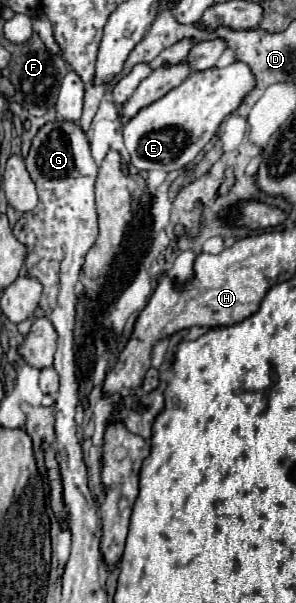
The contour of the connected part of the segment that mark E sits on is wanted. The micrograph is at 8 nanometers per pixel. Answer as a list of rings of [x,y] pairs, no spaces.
[[[233,62],[227,68],[211,68],[189,74],[189,78],[167,92],[167,96],[143,108],[123,126],[123,140],[129,152],[129,162],[137,170],[163,172],[187,166],[215,136],[223,118],[237,110],[237,106],[253,86],[255,78],[249,66],[243,62]]]

